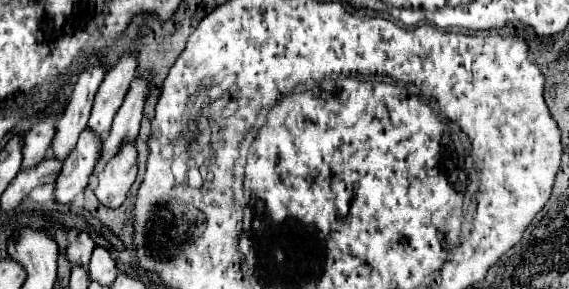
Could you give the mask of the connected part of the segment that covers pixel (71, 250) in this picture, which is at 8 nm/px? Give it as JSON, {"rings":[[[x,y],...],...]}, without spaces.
{"rings":[[[79,232],[77,238],[67,246],[67,258],[73,262],[73,264],[81,264],[81,266],[89,266],[89,258],[93,254],[93,248],[95,248],[95,242],[93,238],[89,236],[89,232]]]}

